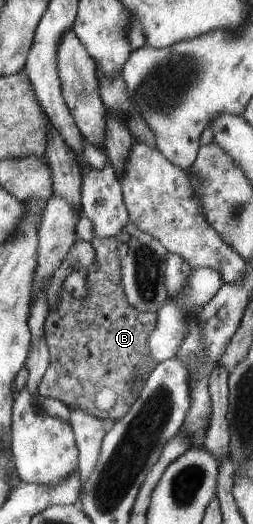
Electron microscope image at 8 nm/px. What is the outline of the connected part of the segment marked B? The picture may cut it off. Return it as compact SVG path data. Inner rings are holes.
M99 237L99 238L97 238L97 240L95 240L95 241L94 241L94 242L93 242L93 245L94 245L94 246L95 246L95 247L96 247L96 253L95 253L95 259L96 259L96 262L97 262L97 263L98 263L98 266L97 266L97 270L96 270L96 271L95 271L95 272L92 272L92 273L91 273L91 272L87 272L87 274L85 274L85 278L86 278L86 285L87 285L87 288L88 288L88 295L87 295L87 296L86 296L86 297L85 297L85 298L82 298L82 299L80 299L80 298L77 298L77 297L76 297L76 296L73 296L73 295L72 295L72 294L71 294L71 293L70 293L70 292L69 292L69 291L68 291L68 290L65 290L65 289L64 289L64 286L63 286L63 289L61 289L61 290L60 290L60 293L59 293L59 294L58 294L58 298L59 298L59 300L58 300L58 303L57 303L57 304L56 304L56 307L53 307L53 308L52 308L52 309L49 309L49 314L48 314L48 315L47 315L47 318L46 318L46 319L45 319L45 322L44 322L44 331L45 331L45 336L44 336L44 337L45 337L45 338L46 338L46 343L47 343L47 346L48 346L48 351L49 351L49 354L50 354L50 363L49 363L49 364L48 364L48 367L47 367L47 370L46 370L46 371L45 371L45 372L44 372L44 375L43 375L43 376L42 376L42 377L41 377L41 382L40 382L40 383L39 383L39 386L38 386L38 393L39 393L39 394L40 394L40 395L41 395L41 396L42 396L42 397L45 397L45 398L47 398L47 399L49 399L49 400L51 400L51 401L53 401L53 402L54 402L54 404L57 404L57 405L62 405L62 406L65 406L65 407L67 407L67 408L69 408L69 409L74 409L74 408L80 408L80 409L81 409L81 410L84 410L84 411L85 411L85 412L86 412L86 413L87 413L87 414L89 414L89 415L91 415L91 416L92 416L92 417L95 417L95 418L98 418L98 419L99 419L99 420L102 420L102 421L103 421L103 422L106 422L106 423L108 423L108 424L113 424L113 423L114 423L114 422L117 422L117 421L118 421L118 420L121 420L121 417L122 417L122 416L125 416L125 413L126 413L126 412L127 412L127 411L128 411L128 410L129 410L129 407L130 407L130 406L131 406L131 405L132 405L132 404L133 404L133 403L134 403L134 400L135 400L135 399L136 399L136 398L137 398L137 397L138 397L138 394L139 394L139 393L140 393L140 390L141 390L141 389L142 389L142 388L141 388L141 387L138 387L138 384L139 384L139 385L144 385L144 382L145 382L145 381L146 381L146 380L147 380L147 377L148 377L148 376L149 376L149 375L150 375L150 372L151 372L151 371L152 371L152 370L153 370L153 369L154 369L154 368L155 368L155 365L156 365L156 364L155 364L155 363L149 363L149 364L148 364L148 359L149 359L149 358L150 358L150 356L149 356L149 354L150 354L150 350L149 350L149 347L148 347L148 340L149 340L149 337L150 337L150 336L151 336L151 333L152 333L152 332L153 332L153 331L154 331L154 328L155 328L155 327L156 327L156 320L157 320L157 318L158 318L158 316L157 316L157 315L156 315L156 314L157 314L157 312L141 312L141 311L138 311L138 310L135 310L135 309L134 309L134 308L133 308L133 307L131 307L131 306L130 306L130 304L129 304L129 302L127 302L127 299L126 299L126 298L125 298L125 293L124 293L124 288L123 288L123 285L122 285L122 274L121 274L121 263L120 263L120 256L119 256L119 253L118 253L118 250L117 250L117 245L118 245L118 242L117 242L117 239L116 239L116 238L115 238L115 237L111 237L111 238L109 238L109 237L107 237L107 238L101 238L101 237ZM138 366L139 366L139 367L140 367L140 374L141 374L141 376L140 376L140 377L139 377L139 378L138 378L138 384L137 384L137 383L136 383L136 380L135 380L135 379L133 379L133 378L134 378L134 373L135 373L135 372L136 372L136 369L137 369L137 368L138 368Z

